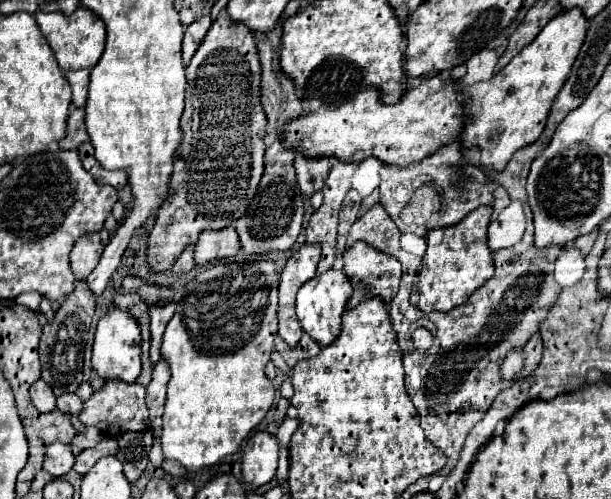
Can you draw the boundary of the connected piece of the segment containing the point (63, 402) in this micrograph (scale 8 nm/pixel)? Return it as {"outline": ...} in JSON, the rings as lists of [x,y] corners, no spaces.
{"outline":[[[65,393],[65,395],[59,395],[57,397],[57,407],[63,411],[63,413],[69,413],[71,417],[77,417],[83,409],[83,401],[75,395],[75,393]]]}

